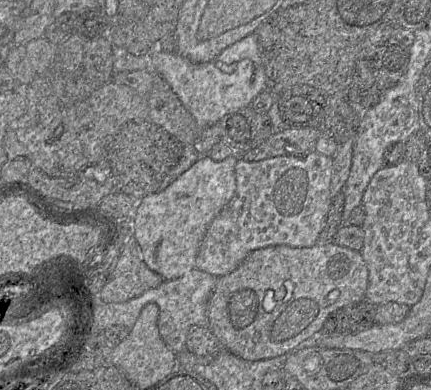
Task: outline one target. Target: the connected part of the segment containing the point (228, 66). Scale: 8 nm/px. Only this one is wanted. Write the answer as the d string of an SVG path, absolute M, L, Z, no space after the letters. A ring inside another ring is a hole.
M255 34L226 48L214 60L194 64L178 53L155 49L148 57L151 70L162 77L200 129L218 123L225 115L250 107L253 100L267 89L267 77Z

